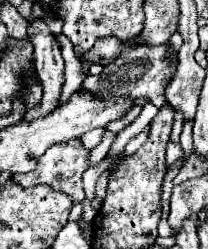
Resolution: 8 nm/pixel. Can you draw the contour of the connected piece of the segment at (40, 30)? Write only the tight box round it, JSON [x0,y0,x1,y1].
[24,20,64,120]

